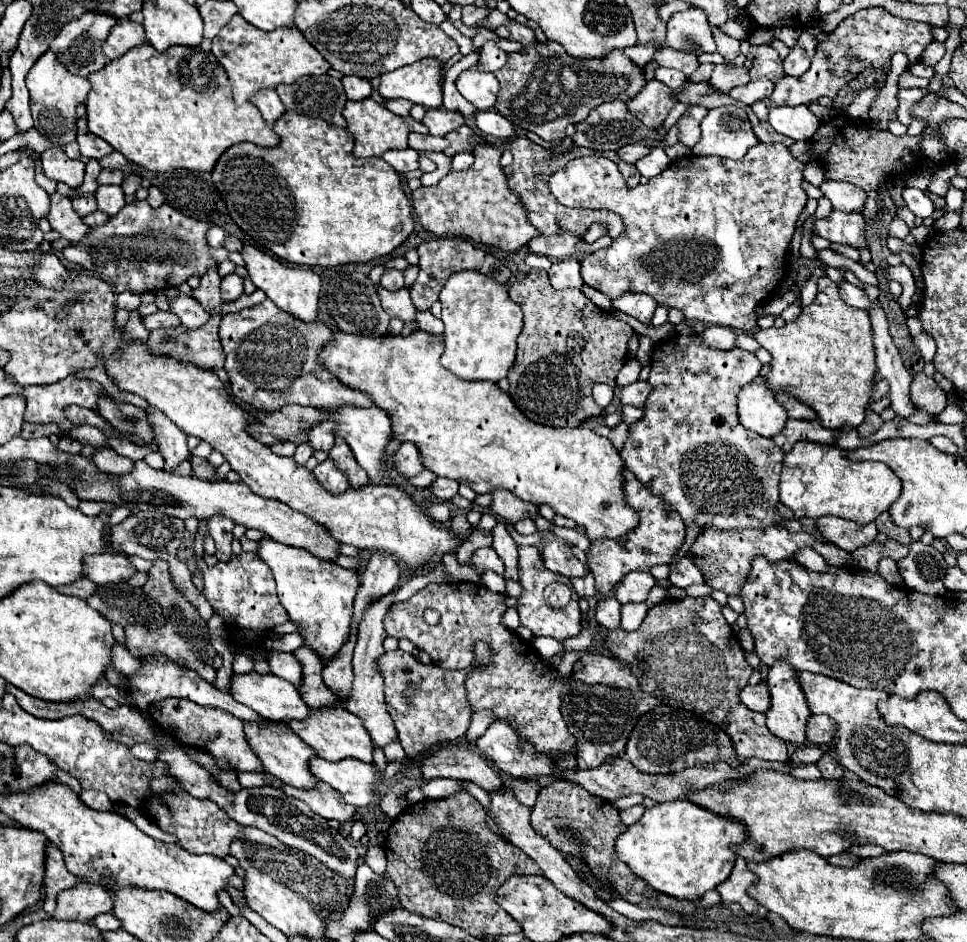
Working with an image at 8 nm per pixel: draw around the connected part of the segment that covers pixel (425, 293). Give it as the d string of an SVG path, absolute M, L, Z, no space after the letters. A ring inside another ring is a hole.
M437 238L437 240L421 242L417 250L419 250L419 276L411 288L411 300L413 300L417 310L429 310L431 304L439 300L439 292L441 292L443 284L447 282L447 278L459 270L483 272L499 284L507 284L507 280L511 276L507 266L503 266L489 252L479 250L473 242L469 242L465 238Z

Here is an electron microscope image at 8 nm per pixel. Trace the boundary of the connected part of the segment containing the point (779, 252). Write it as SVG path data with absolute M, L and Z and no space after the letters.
M757 144L745 154L743 160L727 160L721 156L695 156L695 160L693 158L679 158L667 170L663 170L659 176L651 178L645 186L639 184L635 188L627 188L619 168L613 160L603 158L603 156L583 156L583 158L571 160L565 168L557 170L549 178L549 186L551 186L551 192L559 204L575 206L575 208L591 208L591 210L611 210L623 218L625 232L621 234L621 238L613 240L607 248L601 248L601 250L597 250L597 252L593 252L581 260L581 276L583 276L587 286L603 292L609 298L619 298L621 294L627 294L627 292L649 294L659 302L659 306L681 310L687 320L699 320L699 322L707 322L707 324L731 326L735 330L753 332L757 326L755 308L761 302L767 302L767 298L771 298L777 292L779 284L783 282L783 278L787 276L787 270L789 270L789 264L785 260L789 254L789 242L791 242L793 232L795 232L797 216L801 214L801 210L805 208L805 202L807 202L807 194L801 188L803 168L805 168L805 164L799 162L797 158L793 158L787 146L783 146L783 144Z

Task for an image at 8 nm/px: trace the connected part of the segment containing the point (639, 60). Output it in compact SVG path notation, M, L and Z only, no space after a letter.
M647 42L647 44L633 44L625 48L625 54L637 64L637 66L645 66L647 62L651 62L653 52L657 50L657 42Z

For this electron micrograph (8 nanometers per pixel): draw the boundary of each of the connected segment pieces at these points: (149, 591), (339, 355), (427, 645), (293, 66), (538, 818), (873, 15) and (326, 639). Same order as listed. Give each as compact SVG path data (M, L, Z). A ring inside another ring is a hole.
M155 560L151 570L147 572L147 582L141 586L143 592L153 598L165 610L165 626L157 630L149 630L145 626L125 626L125 646L135 658L143 658L147 654L165 654L175 660L179 666L195 670L207 682L215 680L213 656L217 654L211 644L211 634L207 622L199 616L197 608L189 604L181 590L175 588L173 578L169 574L169 564L165 560Z
M413 330L409 336L353 336L333 332L333 340L325 344L319 360L321 366L337 376L345 386L369 394L371 402L385 410L391 418L393 438L413 442L421 450L421 460L427 470L455 482L469 484L477 494L487 494L493 488L505 488L517 498L533 504L549 504L557 514L585 526L587 538L617 538L621 540L637 526L639 516L623 502L623 462L613 444L587 428L549 428L525 418L511 402L507 392L501 392L495 382L467 382L441 366L445 342L423 330Z
M475 582L429 584L407 602L395 602L385 616L385 630L389 636L407 638L417 648L425 650L431 660L447 670L469 670L465 686L473 710L493 710L497 720L513 722L525 740L545 756L569 754L575 750L575 738L569 734L561 716L561 698L571 688L571 678L553 682L555 672L535 654L529 642L523 642L515 632L503 626L501 616L507 610L505 596L487 590ZM433 608L441 614L437 626L423 622L423 612ZM475 642L485 642L493 652L489 666L479 666L473 654Z
M235 14L233 20L213 38L211 52L225 68L237 102L253 100L253 96L261 88L277 88L279 84L293 84L301 76L319 76L331 68L329 62L303 38L303 34L297 28L263 32L245 22L239 14Z
M555 780L553 784L545 786L539 796L537 802L533 806L531 812L531 826L543 834L557 850L561 850L563 854L575 854L575 856L583 856L583 860L591 866L593 874L609 884L615 886L617 894L621 894L621 898L625 898L631 904L637 904L641 908L663 908L663 910L671 910L677 914L693 914L695 912L695 902L689 900L677 900L677 898L669 898L661 892L651 890L641 878L637 878L627 864L621 864L621 860L615 854L615 840L617 836L625 830L625 826L619 820L619 812L617 808L613 808L611 802L597 798L593 794L589 794L585 788L571 784L567 780ZM563 828L571 828L571 832L575 830L575 834L581 836L581 842L575 842L571 838L565 838Z
M867 8L859 10L855 16L843 20L833 32L827 34L825 40L817 44L817 52L811 60L811 68L799 76L799 78L781 78L781 82L775 84L775 90L771 96L763 98L761 102L755 102L751 108L761 118L767 120L767 114L775 106L797 106L797 104L813 104L821 96L835 98L843 86L847 86L851 80L855 80L863 70L885 70L891 68L891 56L895 52L903 52L909 58L909 66L917 64L921 60L923 50L927 44L933 42L931 26L925 22L913 22L903 20L897 16L891 16L885 8Z
M265 538L259 542L257 554L273 570L277 582L277 594L289 620L297 626L305 646L321 654L323 664L341 650L341 644L349 640L349 626L353 616L353 600L359 588L359 578L353 570L339 568L333 562L321 562L317 556L295 546L281 546Z

